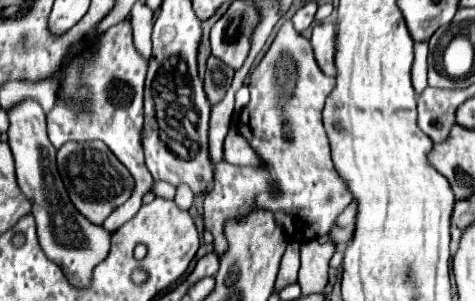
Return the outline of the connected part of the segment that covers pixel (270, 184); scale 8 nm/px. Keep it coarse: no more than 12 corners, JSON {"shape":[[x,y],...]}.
{"shape":[[284,21],[238,131],[266,165],[214,167],[204,227],[270,209],[296,241],[352,197],[322,125],[334,77]]}

